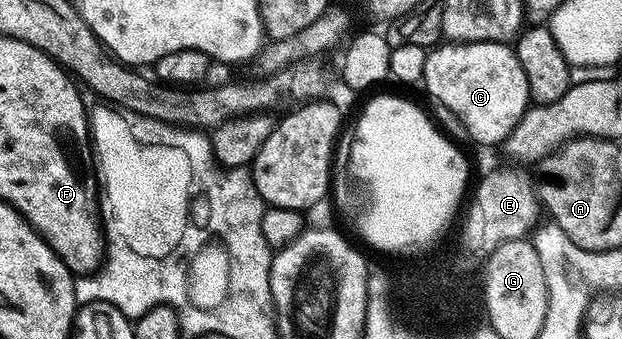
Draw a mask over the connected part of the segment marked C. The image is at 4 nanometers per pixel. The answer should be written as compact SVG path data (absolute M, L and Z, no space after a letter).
M445 42L434 47L425 58L423 88L457 115L466 134L477 144L500 145L531 104L527 74L523 74L516 51L508 43Z

